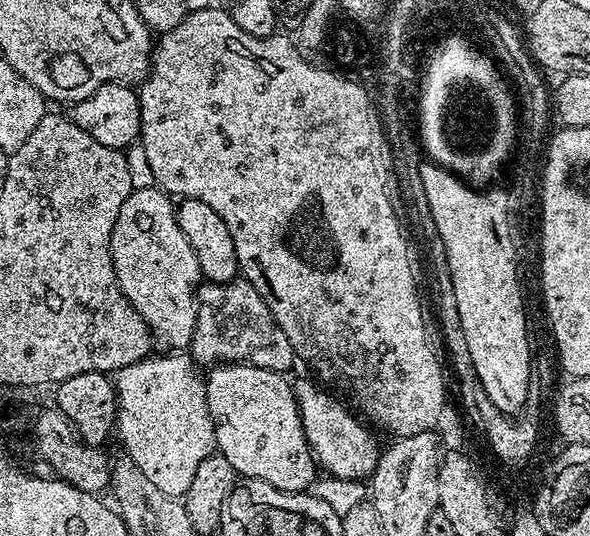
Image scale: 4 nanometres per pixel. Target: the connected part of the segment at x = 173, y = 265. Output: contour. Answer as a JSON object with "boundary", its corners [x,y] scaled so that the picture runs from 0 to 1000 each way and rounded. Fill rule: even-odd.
{"boundary":[[[264,345],[225,354],[208,373],[188,433],[188,470],[208,552],[242,590],[275,655],[319,655],[334,595],[334,535],[344,513],[331,463],[303,425],[295,371]]]}

